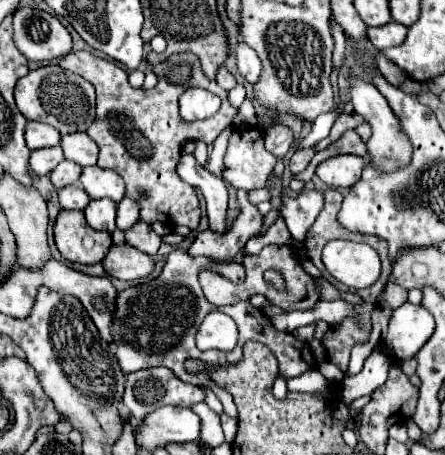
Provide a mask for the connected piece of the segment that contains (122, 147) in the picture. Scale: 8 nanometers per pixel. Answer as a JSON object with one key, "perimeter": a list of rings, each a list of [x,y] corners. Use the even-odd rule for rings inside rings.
{"perimeter":[[[72,51],[58,61],[60,67],[82,75],[96,89],[96,119],[86,129],[86,133],[100,147],[98,167],[116,171],[126,181],[126,195],[142,205],[140,219],[146,223],[162,223],[172,229],[176,225],[186,225],[192,231],[200,223],[200,205],[194,187],[188,187],[176,175],[176,163],[182,155],[182,141],[212,141],[212,135],[220,135],[224,127],[232,125],[238,109],[228,101],[228,91],[220,89],[216,81],[208,79],[200,67],[199,59],[191,52],[172,55],[166,63],[158,63],[154,73],[158,77],[158,85],[150,91],[134,89],[128,83],[128,75],[124,69],[114,65],[112,61],[90,51]],[[190,63],[194,67],[192,79],[186,85],[170,85],[164,79],[164,69],[170,65]],[[188,87],[202,87],[216,93],[222,99],[222,107],[216,115],[206,121],[182,123],[178,115],[178,99]],[[206,137],[206,139],[204,139]]]}

